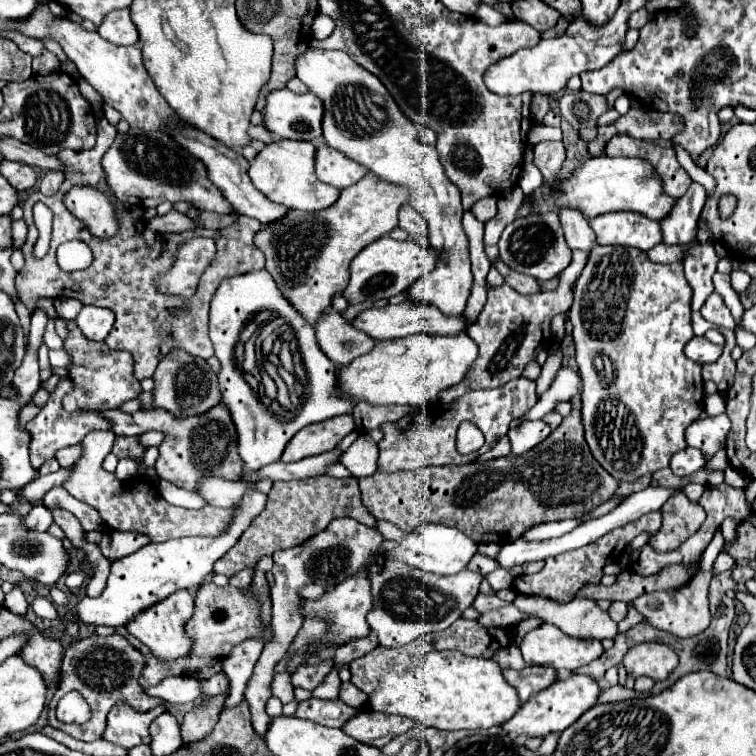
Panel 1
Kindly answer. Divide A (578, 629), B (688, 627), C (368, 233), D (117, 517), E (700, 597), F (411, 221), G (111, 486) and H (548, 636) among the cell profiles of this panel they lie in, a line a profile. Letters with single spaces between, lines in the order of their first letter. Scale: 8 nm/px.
A
B E
C
D G
F
H

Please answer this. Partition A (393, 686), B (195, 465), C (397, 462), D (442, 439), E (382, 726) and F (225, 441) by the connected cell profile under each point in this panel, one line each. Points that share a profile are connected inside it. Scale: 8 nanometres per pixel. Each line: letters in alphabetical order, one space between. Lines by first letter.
A
B F
C D
E

